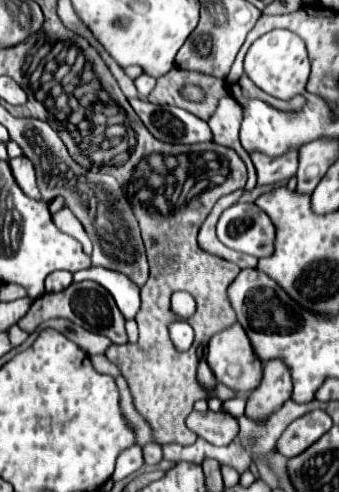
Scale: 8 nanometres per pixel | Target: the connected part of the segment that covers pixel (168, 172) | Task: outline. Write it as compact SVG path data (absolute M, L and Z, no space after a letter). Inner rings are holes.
M200 143L200 145L166 145L166 149L164 147L160 147L160 159L156 159L156 175L160 175L160 183L142 183L144 187L142 189L136 189L136 191L140 191L140 195L132 195L132 209L134 209L134 215L136 215L136 219L142 223L142 239L144 239L144 245L146 245L146 251L150 253L150 277L148 277L148 281L144 283L144 287L140 290L141 295L141 308L138 311L138 329L140 329L140 337L138 337L138 341L136 341L136 345L132 345L132 347L136 347L136 349L110 349L108 351L108 359L120 369L120 375L126 379L126 383L140 383L140 377L144 377L144 383L140 383L140 389L130 389L130 393L132 393L132 399L134 399L134 407L136 407L136 411L142 415L142 419L152 427L152 439L154 439L154 443L158 443L158 445L168 445L168 443L178 443L178 445L192 445L194 441L196 441L196 435L186 427L186 417L192 413L192 407L194 407L194 403L198 401L198 399L206 399L206 393L200 389L200 385L198 385L198 381L196 381L196 367L198 367L198 357L196 357L196 349L200 347L200 345L206 345L208 341L210 341L210 337L212 335L216 335L216 333L220 333L222 329L228 329L228 327L232 327L234 323L236 323L236 315L234 315L234 311L232 311L232 307L230 307L230 303L228 303L228 295L226 295L226 289L228 289L228 285L232 283L232 279L240 273L240 267L236 267L234 263L229 261L224 261L224 259L220 259L220 257L216 257L216 255L210 255L208 251L204 251L204 249L200 249L200 245L198 245L198 241L196 241L196 237L198 237L198 229L200 229L200 225L204 223L204 219L206 219L206 215L210 213L210 209L214 207L214 203L222 197L222 195L226 195L226 193L232 193L232 191L238 191L238 189L244 189L244 185L246 185L246 165L244 165L244 161L238 157L238 153L234 151L234 149L228 149L228 147L222 147L222 145L218 145L218 143ZM164 191L182 191L182 205L166 205L164 201L168 201L168 199L164 199ZM174 291L188 291L188 293L192 293L194 295L194 299L196 299L196 305L198 305L198 309L196 309L196 313L188 319L188 323L194 327L194 333L196 333L196 337L194 337L194 343L192 343L192 347L188 349L188 351L184 351L184 353L180 353L180 351L176 351L176 347L172 345L172 341L170 341L170 337L168 337L168 325L176 319L174 315L172 315L172 311L170 311L170 295L174 293Z

